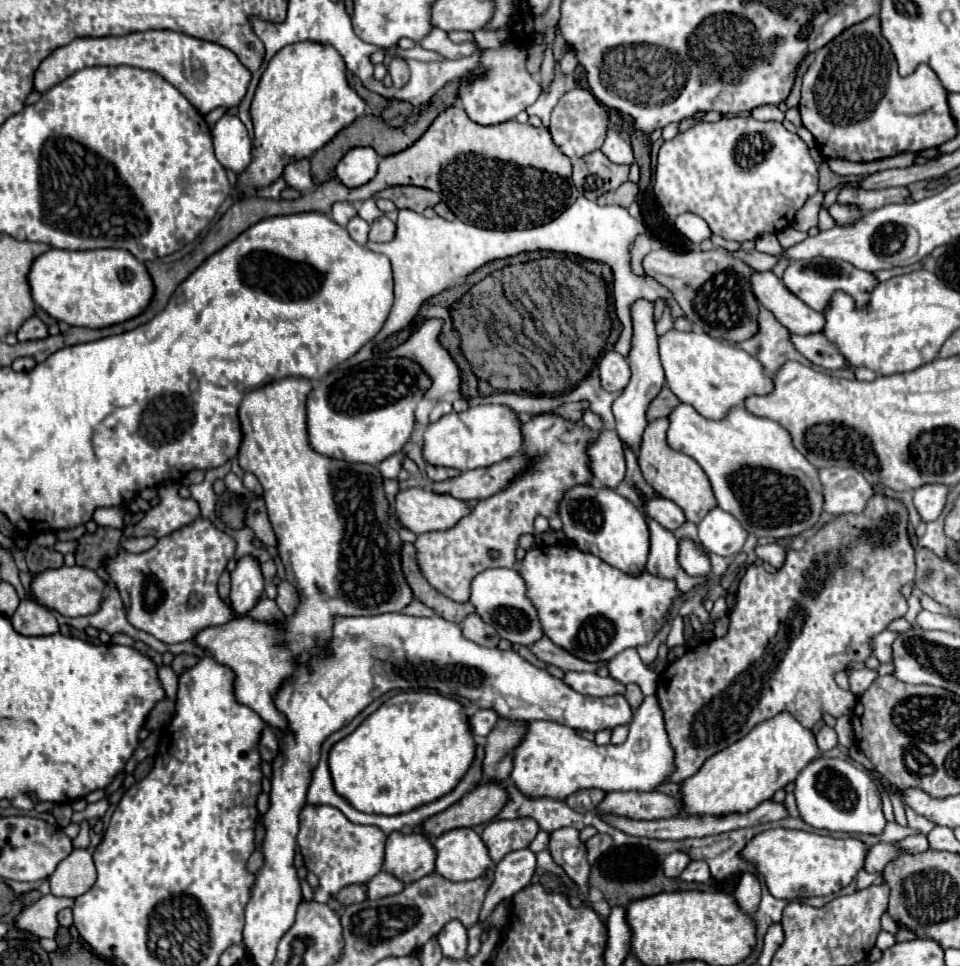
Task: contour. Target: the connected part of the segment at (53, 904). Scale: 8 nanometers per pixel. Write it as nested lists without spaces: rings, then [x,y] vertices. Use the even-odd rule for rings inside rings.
[[[43,895],[35,905],[23,909],[15,925],[23,931],[29,931],[37,937],[55,937],[55,931],[59,927],[57,913],[65,907],[73,907],[73,899],[69,897],[57,897],[57,895]]]

